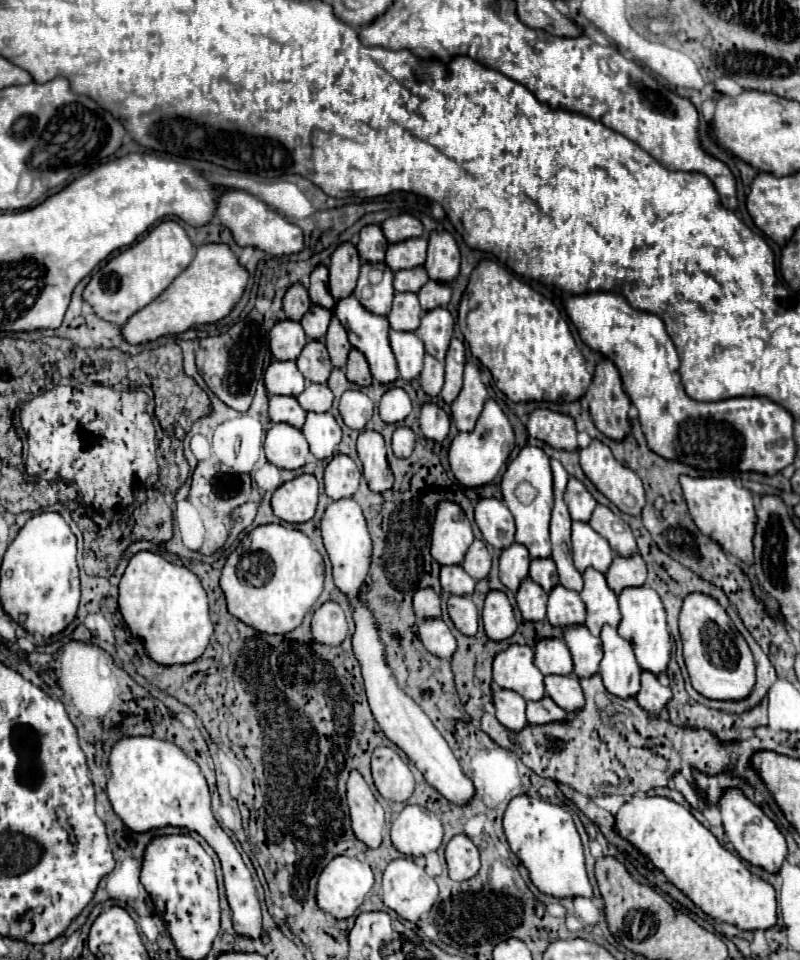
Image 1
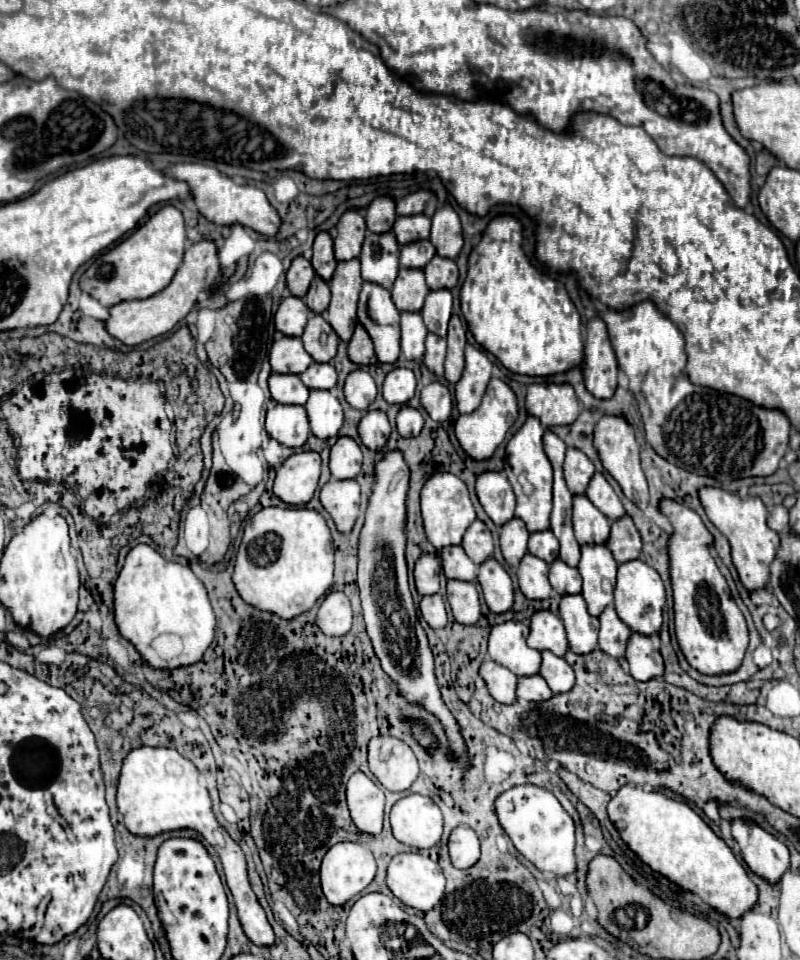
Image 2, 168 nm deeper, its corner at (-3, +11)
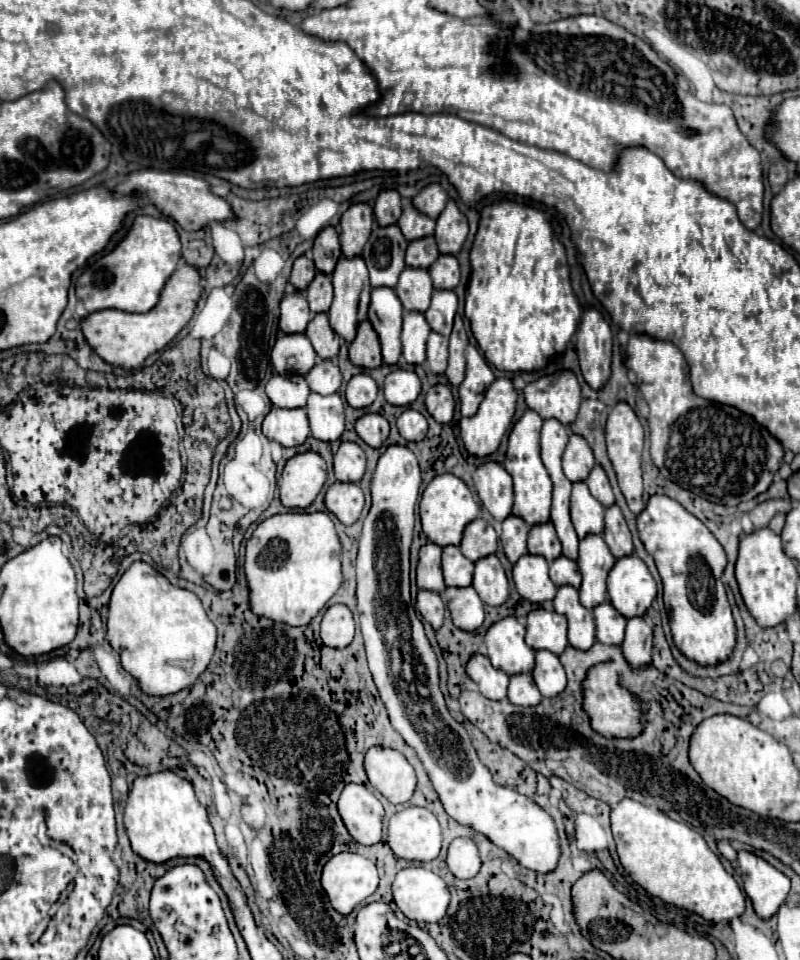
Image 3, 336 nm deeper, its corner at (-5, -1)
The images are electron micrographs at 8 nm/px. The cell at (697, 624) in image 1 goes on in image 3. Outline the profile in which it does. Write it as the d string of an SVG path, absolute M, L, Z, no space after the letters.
M653 495L647 501L645 509L637 515L637 529L641 531L641 541L645 549L653 555L663 581L663 603L669 615L675 645L683 655L701 665L715 665L719 661L725 661L735 649L735 621L727 603L725 587L721 583L721 575L727 565L727 557L721 543L695 515L691 515L679 501L667 495Z

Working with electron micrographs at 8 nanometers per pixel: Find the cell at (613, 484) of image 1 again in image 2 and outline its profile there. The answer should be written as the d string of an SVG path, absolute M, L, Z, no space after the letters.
M603 415L597 421L595 427L595 437L593 437L593 445L599 453L599 459L603 463L603 467L609 471L609 475L621 485L623 493L627 499L631 499L637 507L645 509L649 503L649 489L647 489L647 481L643 475L643 469L639 465L639 445L635 441L635 433L633 427L621 419L621 417L611 417L611 415Z

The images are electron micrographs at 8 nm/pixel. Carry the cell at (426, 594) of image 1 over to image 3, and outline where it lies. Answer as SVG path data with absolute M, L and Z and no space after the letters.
M427 541L419 549L419 565L417 565L417 587L443 593L445 581L441 573L441 547Z

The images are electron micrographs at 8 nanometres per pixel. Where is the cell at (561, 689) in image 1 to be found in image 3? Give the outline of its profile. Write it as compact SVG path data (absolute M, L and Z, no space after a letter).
M545 649L535 653L533 681L543 697L555 697L565 689L565 685L567 685L565 671L555 653L549 653Z

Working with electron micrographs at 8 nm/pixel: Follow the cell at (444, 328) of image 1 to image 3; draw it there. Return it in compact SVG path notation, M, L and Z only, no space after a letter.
M435 289L431 297L431 305L425 311L425 319L433 331L449 337L453 327L453 317L457 311L457 295L451 289Z

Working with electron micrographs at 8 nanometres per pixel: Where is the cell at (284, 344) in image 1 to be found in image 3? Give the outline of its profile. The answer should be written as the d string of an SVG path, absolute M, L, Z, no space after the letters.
M293 291L289 295L283 295L279 309L281 309L279 329L283 333L303 333L307 323L311 321L309 303L303 291Z

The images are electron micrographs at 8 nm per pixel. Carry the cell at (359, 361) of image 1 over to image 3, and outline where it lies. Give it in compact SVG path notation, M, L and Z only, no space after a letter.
M367 319L359 325L357 337L349 345L349 359L353 361L353 365L365 367L365 369L373 369L383 363L379 337Z

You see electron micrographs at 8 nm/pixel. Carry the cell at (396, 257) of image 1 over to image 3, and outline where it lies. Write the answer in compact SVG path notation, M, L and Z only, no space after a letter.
M407 203L403 207L403 215L399 217L397 225L401 227L403 235L407 237L407 241L415 241L415 239L421 239L421 237L427 237L427 235L433 235L433 229L435 229L435 219L419 213L415 209L413 203Z

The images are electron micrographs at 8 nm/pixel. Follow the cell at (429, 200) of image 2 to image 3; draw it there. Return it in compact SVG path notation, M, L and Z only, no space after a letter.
M431 183L423 187L417 197L413 197L413 205L431 219L437 219L447 205L447 191L439 183Z

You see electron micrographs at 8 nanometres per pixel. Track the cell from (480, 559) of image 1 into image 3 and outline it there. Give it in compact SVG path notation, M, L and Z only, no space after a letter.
M485 517L473 519L463 529L463 539L459 543L459 549L471 561L477 561L481 557L495 553L497 551L497 531L495 531L495 527Z

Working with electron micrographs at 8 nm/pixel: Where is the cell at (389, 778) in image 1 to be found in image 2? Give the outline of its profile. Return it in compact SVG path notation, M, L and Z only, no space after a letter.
M395 737L369 741L369 769L389 791L407 791L419 775L413 751Z

